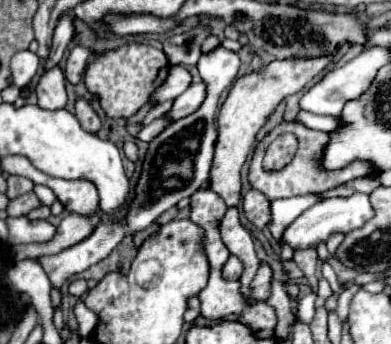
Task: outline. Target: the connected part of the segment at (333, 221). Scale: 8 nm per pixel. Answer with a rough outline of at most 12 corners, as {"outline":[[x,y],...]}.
{"outline":[[369,194],[321,200],[283,232],[295,252],[375,216]]}

